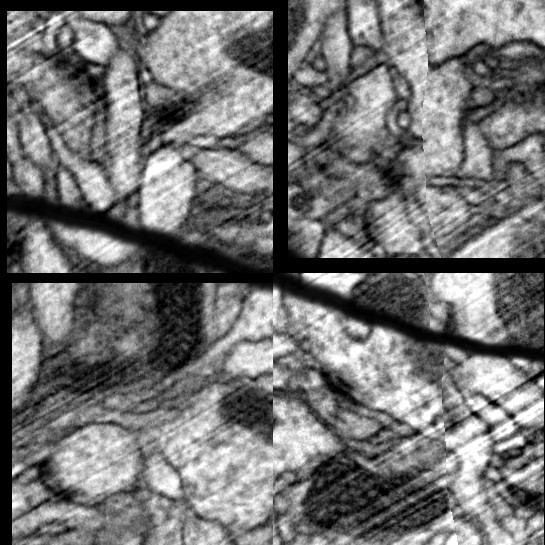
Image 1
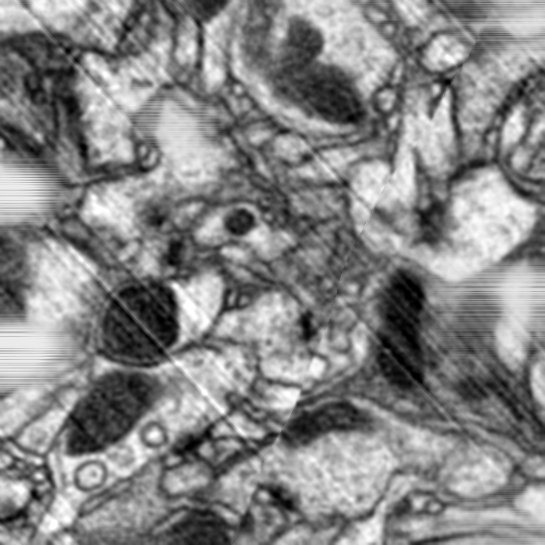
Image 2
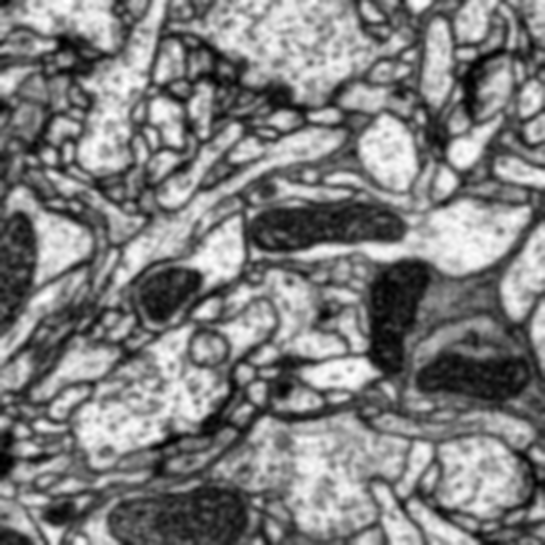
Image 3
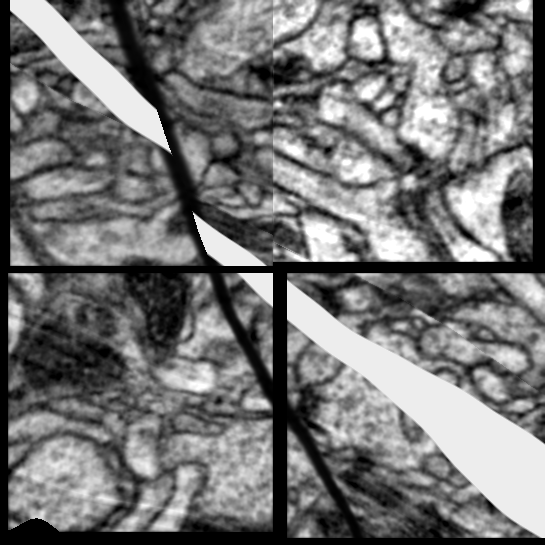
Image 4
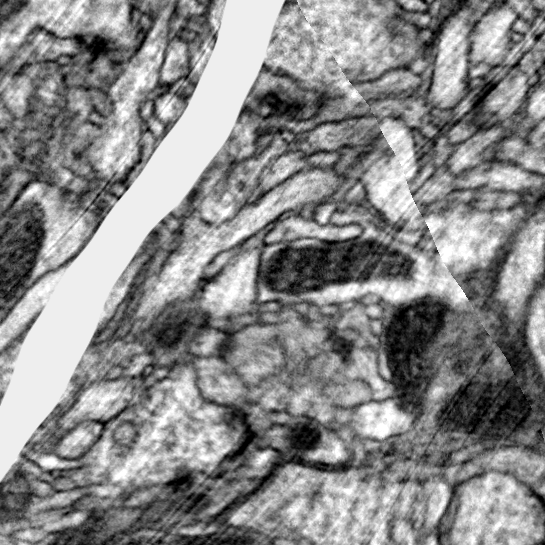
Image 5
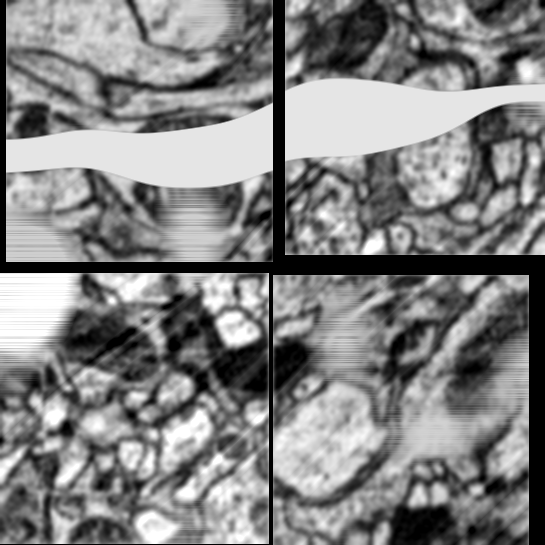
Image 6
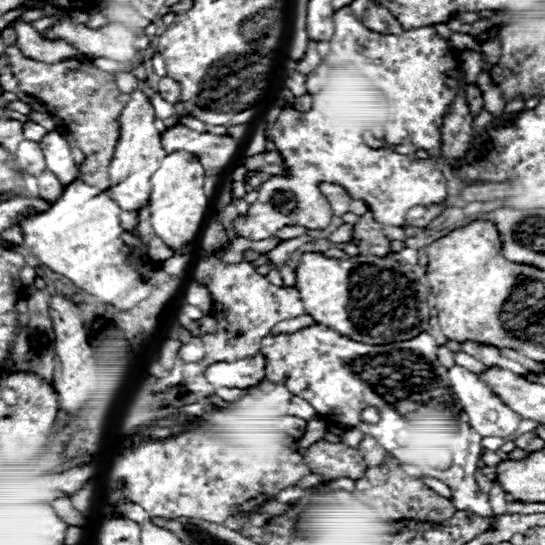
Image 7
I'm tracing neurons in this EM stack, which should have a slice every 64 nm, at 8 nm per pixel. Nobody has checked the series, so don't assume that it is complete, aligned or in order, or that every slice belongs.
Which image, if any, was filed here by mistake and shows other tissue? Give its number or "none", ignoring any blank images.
6

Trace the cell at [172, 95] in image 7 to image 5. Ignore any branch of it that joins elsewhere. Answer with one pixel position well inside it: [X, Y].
[329, 137]

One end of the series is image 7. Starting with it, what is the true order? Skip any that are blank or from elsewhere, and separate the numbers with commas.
7, 2, 1, 3, 5, 4

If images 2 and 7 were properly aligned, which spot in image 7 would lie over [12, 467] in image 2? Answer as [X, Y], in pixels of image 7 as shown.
[517, 449]

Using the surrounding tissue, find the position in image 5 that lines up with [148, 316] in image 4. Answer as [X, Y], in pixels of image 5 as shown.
[420, 356]

